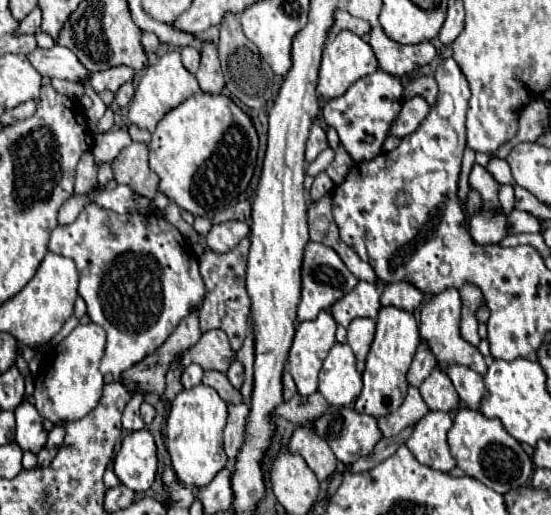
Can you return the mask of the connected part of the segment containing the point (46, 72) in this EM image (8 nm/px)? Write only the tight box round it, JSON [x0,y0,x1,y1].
[29,44,91,84]

